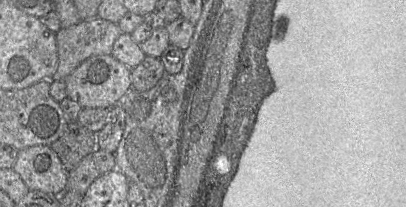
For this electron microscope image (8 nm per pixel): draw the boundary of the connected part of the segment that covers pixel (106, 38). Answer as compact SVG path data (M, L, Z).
M101 19L79 20L70 28L62 28L56 34L57 66L51 80L66 80L78 66L94 56L112 56L114 45L121 35L120 23Z

